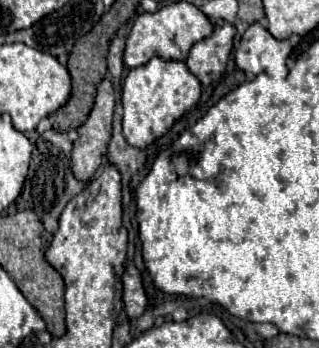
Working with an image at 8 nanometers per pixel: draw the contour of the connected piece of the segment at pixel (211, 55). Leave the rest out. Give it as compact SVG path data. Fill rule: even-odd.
M224 23L220 27L214 27L210 37L204 37L192 47L186 65L200 79L202 85L214 83L226 69L232 51L232 39L234 39L234 25Z

